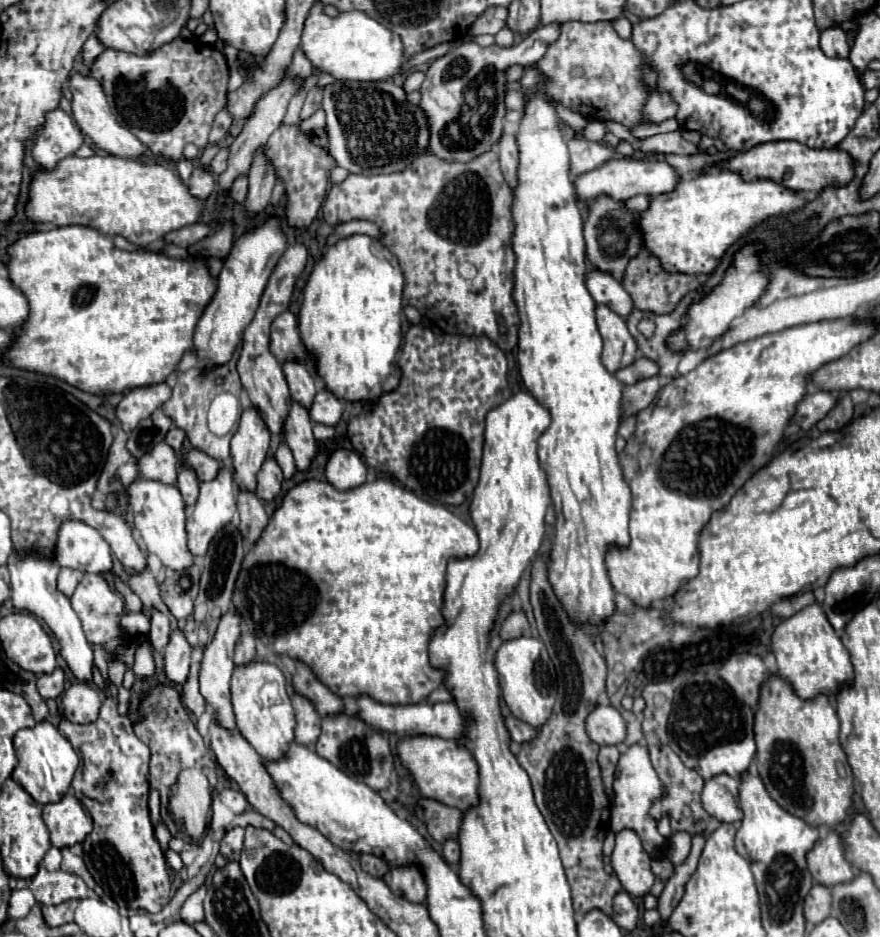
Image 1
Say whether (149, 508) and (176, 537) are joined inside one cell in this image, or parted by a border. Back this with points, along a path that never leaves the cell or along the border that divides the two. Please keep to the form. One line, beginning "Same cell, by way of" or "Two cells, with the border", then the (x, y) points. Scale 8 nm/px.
Same cell, by way of (158, 523)

